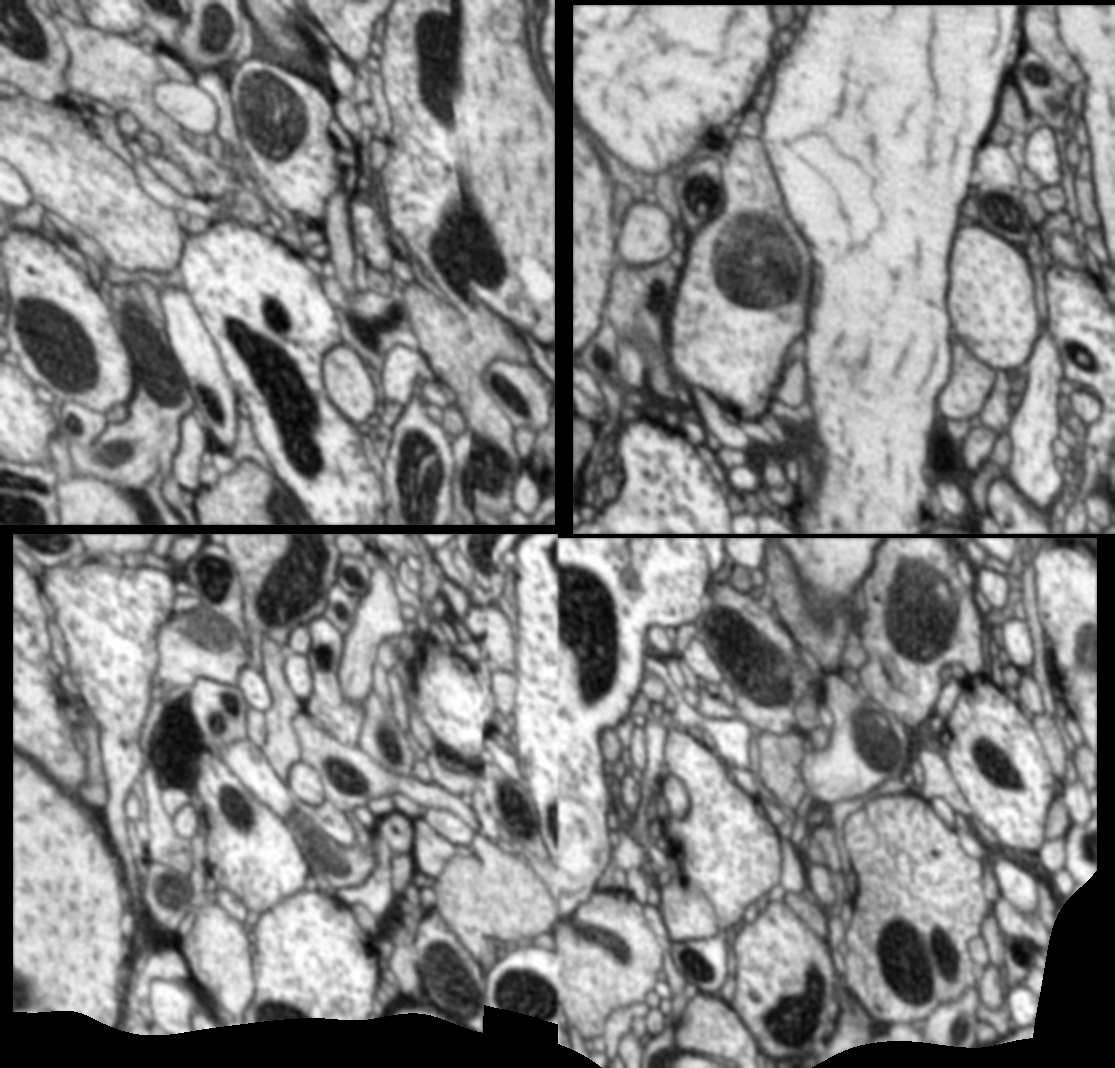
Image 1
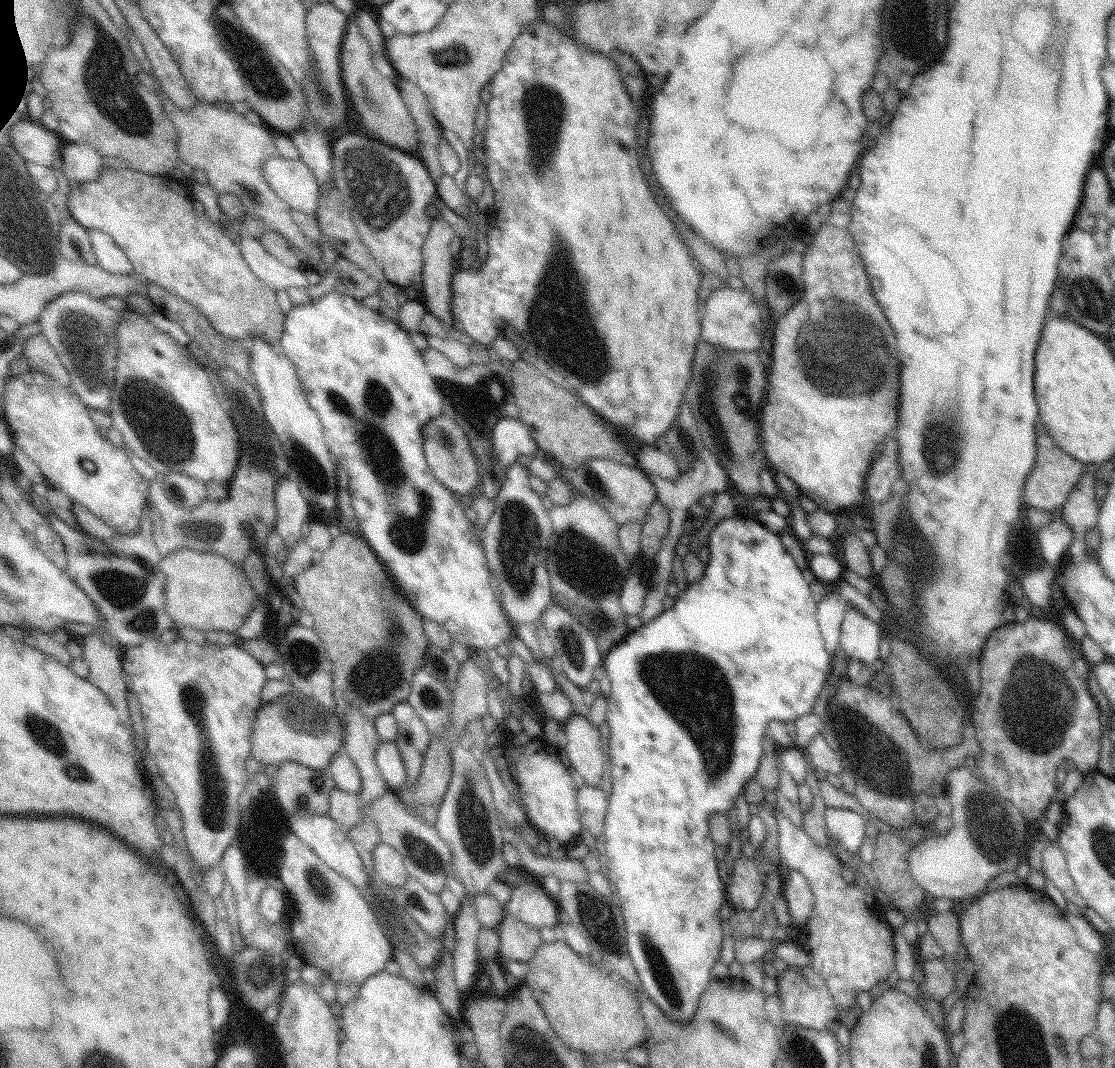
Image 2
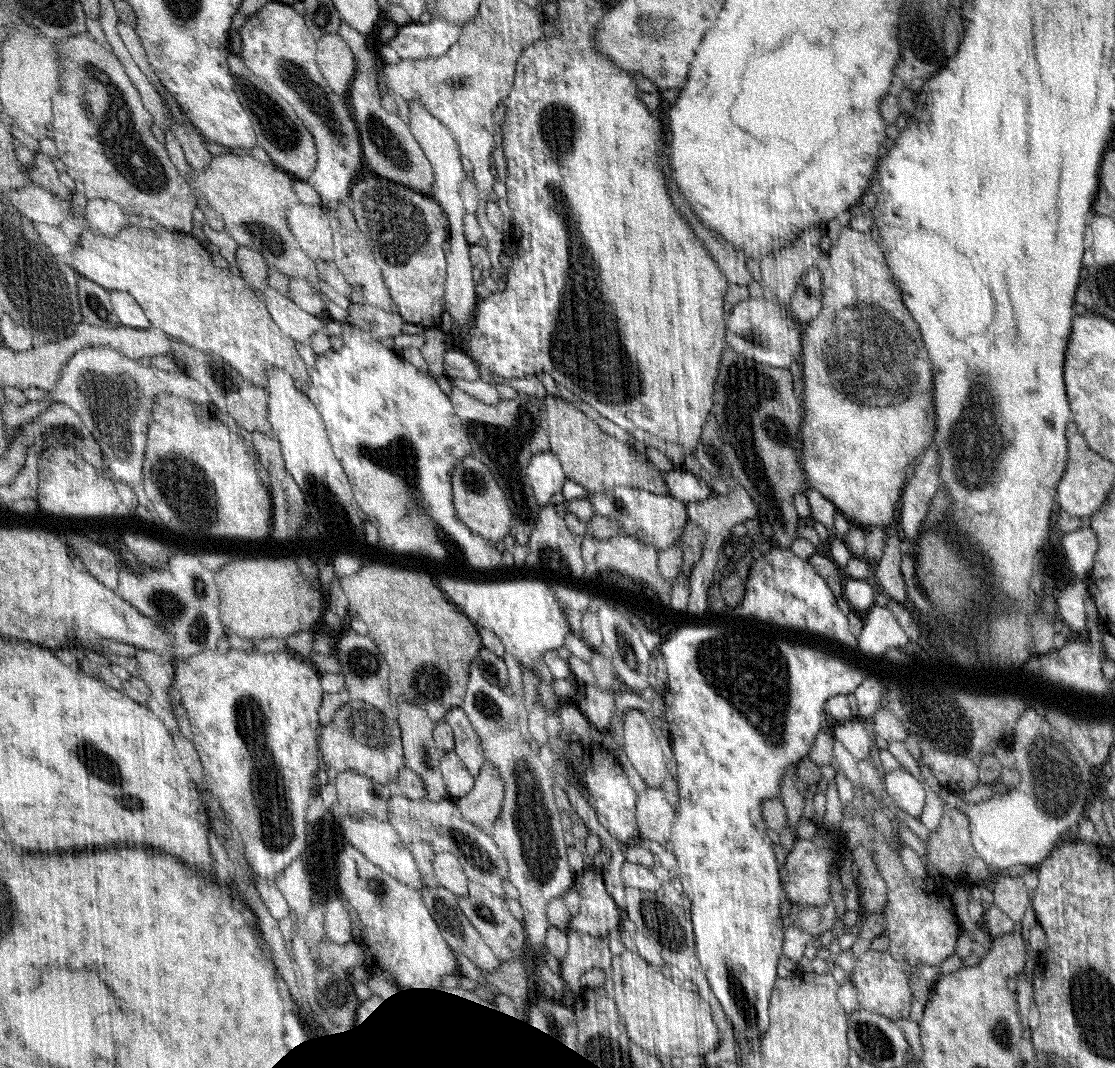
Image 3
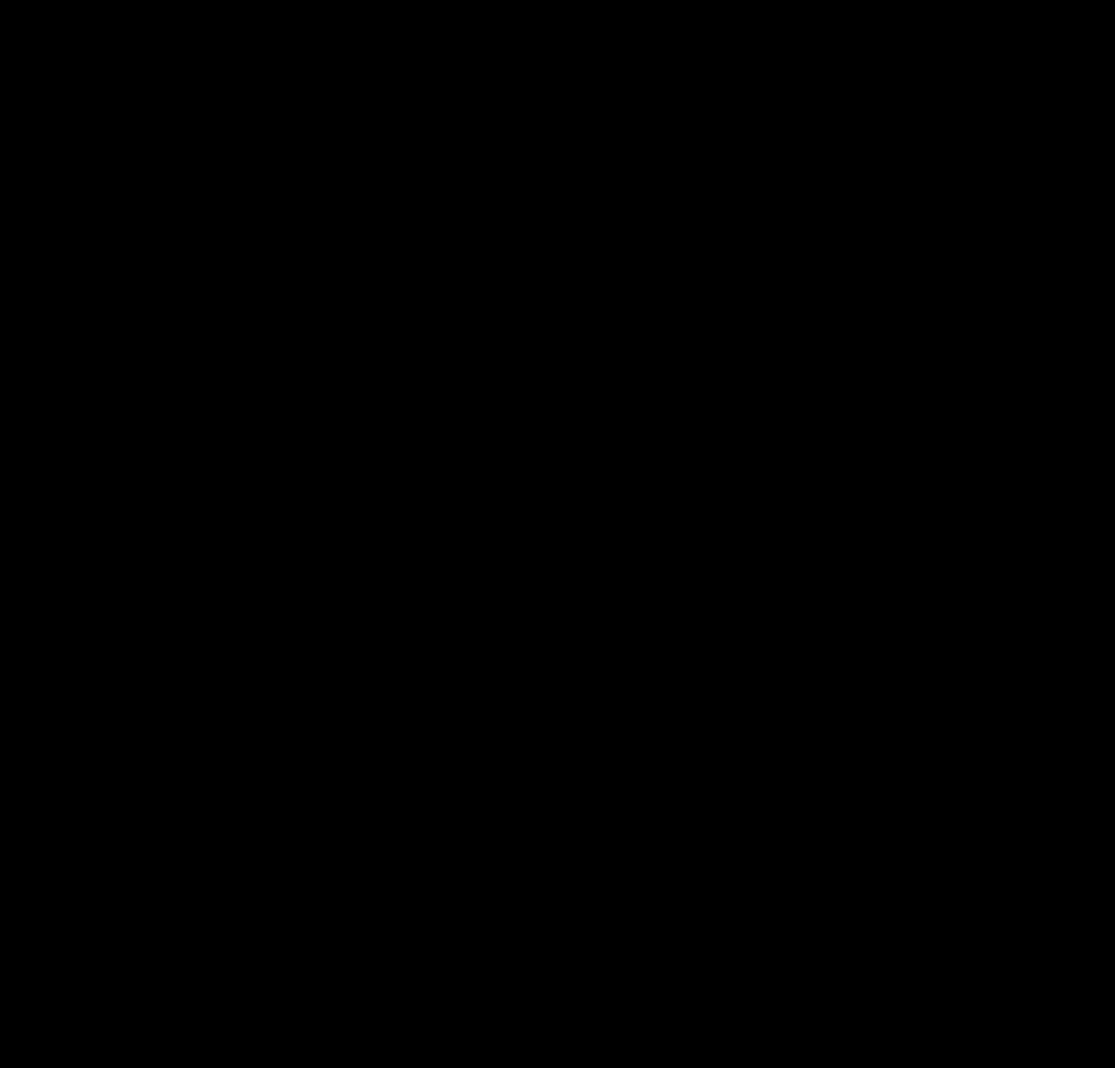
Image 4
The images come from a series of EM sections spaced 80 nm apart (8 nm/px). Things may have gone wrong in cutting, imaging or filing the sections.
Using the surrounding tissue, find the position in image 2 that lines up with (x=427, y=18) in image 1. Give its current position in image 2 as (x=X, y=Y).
(x=531, y=92)

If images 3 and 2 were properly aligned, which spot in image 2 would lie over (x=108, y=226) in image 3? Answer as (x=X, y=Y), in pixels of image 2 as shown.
(x=91, y=168)

